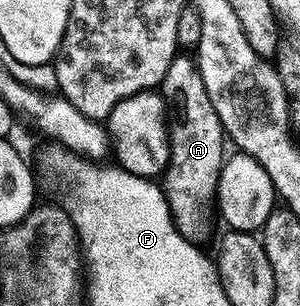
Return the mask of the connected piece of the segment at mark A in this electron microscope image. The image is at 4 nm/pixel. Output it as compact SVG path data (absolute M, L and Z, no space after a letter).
M177 54L165 70L161 95L169 105L169 142L171 153L167 171L161 177L161 187L167 205L175 219L177 230L186 240L195 242L207 226L207 202L215 195L219 175L223 169L225 135L221 118L209 102L209 90L201 78L201 70L194 59L187 54Z

